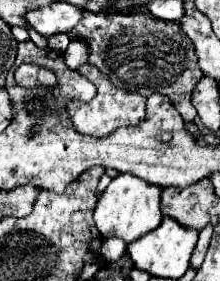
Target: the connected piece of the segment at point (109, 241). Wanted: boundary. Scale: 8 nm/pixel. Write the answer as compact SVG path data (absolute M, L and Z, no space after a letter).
M105 238L103 242L105 242L105 244L103 244L103 256L101 256L101 258L103 258L107 264L121 260L121 256L123 256L125 250L127 250L127 244L125 244L123 240L115 240L115 238Z

